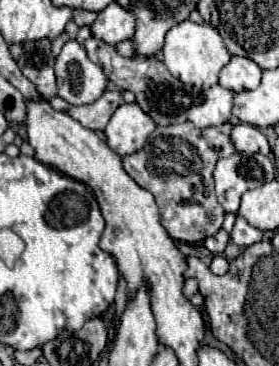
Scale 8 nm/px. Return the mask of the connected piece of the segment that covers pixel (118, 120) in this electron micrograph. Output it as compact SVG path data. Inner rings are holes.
M123 103L117 107L105 127L105 141L117 155L131 155L139 151L147 137L155 131L153 119L137 107L137 103Z

